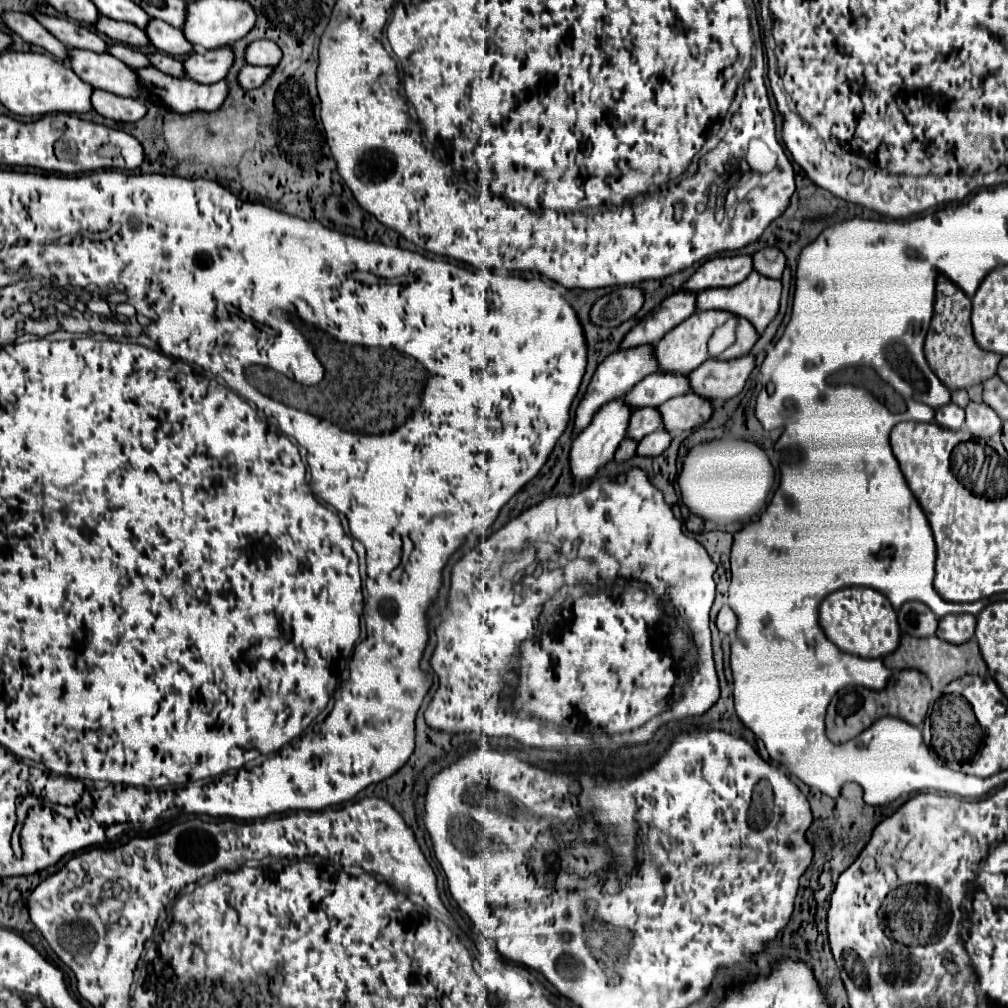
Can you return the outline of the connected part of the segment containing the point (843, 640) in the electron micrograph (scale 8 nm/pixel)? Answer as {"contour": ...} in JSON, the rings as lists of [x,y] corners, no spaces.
{"contour":[[[864,586],[842,588],[826,596],[820,604],[820,628],[832,644],[860,658],[884,658],[896,650],[900,640],[900,628],[892,604],[884,594]]]}

